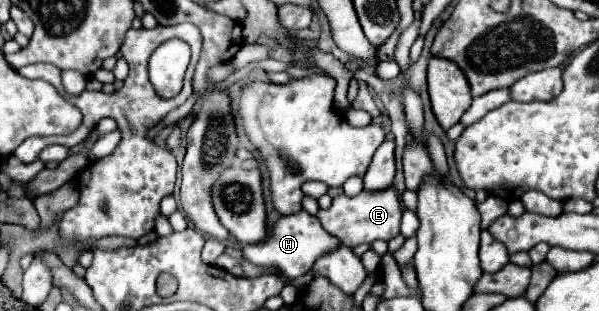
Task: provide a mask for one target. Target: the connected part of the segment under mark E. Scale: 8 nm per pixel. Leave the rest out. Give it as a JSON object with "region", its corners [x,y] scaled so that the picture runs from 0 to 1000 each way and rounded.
{"region":[[[648,598],[641,611],[611,617],[604,611],[598,630],[578,630],[568,624],[554,643],[554,662],[548,675],[534,675],[528,695],[534,720],[551,746],[554,759],[564,759],[574,791],[598,791],[598,785],[621,785],[624,772],[654,772],[668,752],[668,701],[671,701],[671,650],[668,624],[658,598]]]}

